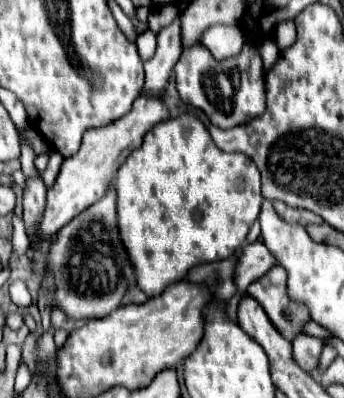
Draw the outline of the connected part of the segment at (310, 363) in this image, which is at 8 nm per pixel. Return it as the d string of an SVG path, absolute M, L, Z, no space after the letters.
M298 335L292 347L294 347L294 359L298 361L298 365L308 373L316 373L324 343L310 335Z

